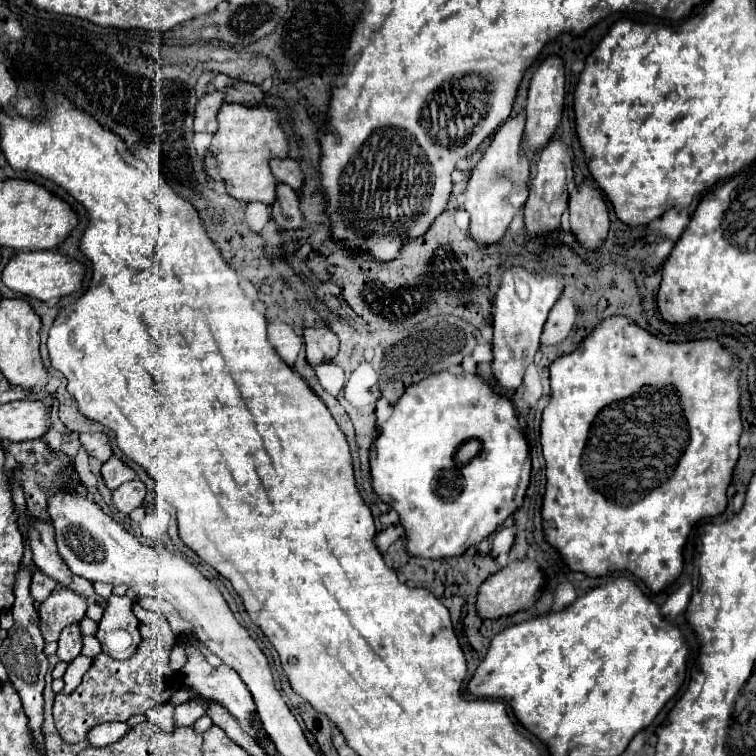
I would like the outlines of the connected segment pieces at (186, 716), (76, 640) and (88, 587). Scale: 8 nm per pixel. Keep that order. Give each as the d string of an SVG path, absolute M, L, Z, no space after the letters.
M188 700L174 708L176 726L192 726L198 718L202 718L208 710L208 704L202 700Z
M79 623L72 624L72 628L64 628L58 638L58 658L64 662L72 662L82 650L82 634Z
M30 518L30 546L32 546L32 554L34 554L34 562L40 568L40 572L44 572L46 576L50 576L52 580L56 580L58 584L62 584L64 588L72 588L78 594L86 596L86 598L94 598L96 602L100 602L102 606L106 606L106 600L98 598L94 594L92 582L88 582L86 578L80 578L76 574L72 574L68 570L68 564L64 562L64 558L60 558L58 550L56 550L56 538L52 534L52 526Z

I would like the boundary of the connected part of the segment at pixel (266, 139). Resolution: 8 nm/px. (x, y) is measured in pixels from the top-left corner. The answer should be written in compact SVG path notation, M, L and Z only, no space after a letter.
M224 104L218 112L218 132L214 134L210 150L216 154L216 164L214 164L214 168L208 168L208 162L206 162L206 172L214 180L224 182L226 192L232 198L242 200L242 202L264 202L264 204L274 202L278 182L270 172L270 160L272 158L288 158L288 152L290 152L290 144L288 144L284 128L280 124L278 110L268 108L268 106L246 108L246 106L240 106L240 104Z

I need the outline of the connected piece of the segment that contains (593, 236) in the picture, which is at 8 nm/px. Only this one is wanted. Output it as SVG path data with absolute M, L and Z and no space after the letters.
M580 184L570 192L570 228L586 248L598 248L610 226L610 212L600 190L590 184Z

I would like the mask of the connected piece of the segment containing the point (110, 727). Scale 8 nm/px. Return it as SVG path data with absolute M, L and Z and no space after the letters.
M104 722L104 724L100 724L100 726L94 726L94 728L88 732L88 738L86 738L86 740L88 740L90 746L102 748L102 746L108 746L108 744L120 740L120 738L126 734L128 728L130 728L130 726L128 726L128 724L122 724L122 722Z

